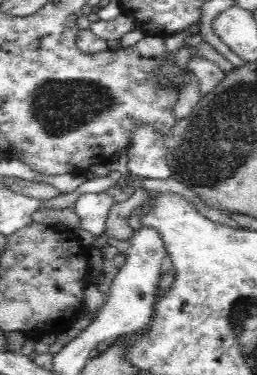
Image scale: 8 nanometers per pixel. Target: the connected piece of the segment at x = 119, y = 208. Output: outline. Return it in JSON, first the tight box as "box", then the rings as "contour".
{"box":[105,187,147,243],"contour":[[[145,187],[137,188],[129,198],[118,199],[118,202],[111,207],[105,232],[112,239],[122,241],[123,243],[124,241],[130,241],[134,233],[130,225],[128,225],[130,213],[142,203],[147,196],[147,191]]]}

